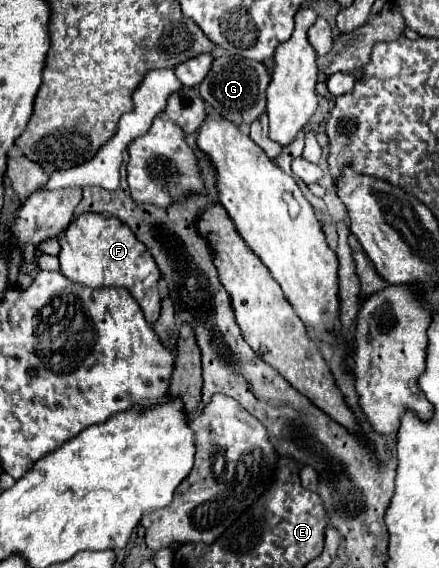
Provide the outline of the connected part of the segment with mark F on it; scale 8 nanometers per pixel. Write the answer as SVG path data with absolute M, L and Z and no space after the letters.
M95 212L81 214L77 220L69 224L65 236L61 238L61 252L59 252L61 272L87 288L111 288L119 286L129 290L129 294L139 302L143 316L149 324L157 322L161 310L161 296L159 296L159 268L149 254L149 250L133 236L127 224L109 216L101 216Z

